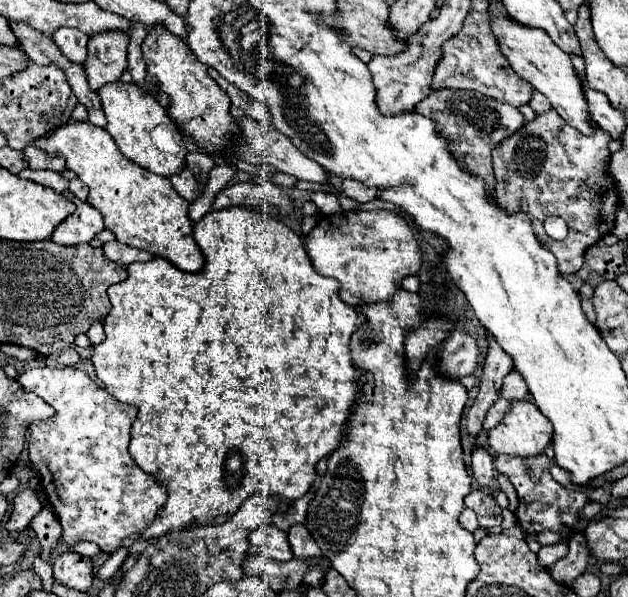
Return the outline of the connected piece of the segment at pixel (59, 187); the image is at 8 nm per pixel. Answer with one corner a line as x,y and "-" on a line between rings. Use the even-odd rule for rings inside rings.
25,168
25,170
19,172
19,176
21,178
27,178
27,180
33,180
37,184
49,186
55,192
63,192
69,186
69,180
65,180
61,174
57,174
53,170
31,170
31,168

